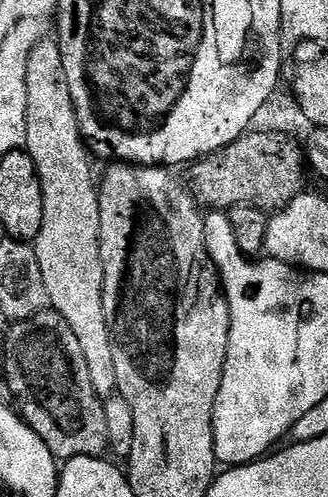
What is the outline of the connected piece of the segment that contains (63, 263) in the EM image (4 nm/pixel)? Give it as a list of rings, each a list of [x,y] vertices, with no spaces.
[[[56,39],[40,41],[38,47],[34,47],[34,51],[30,51],[30,59],[26,63],[26,139],[24,143],[30,159],[34,159],[34,167],[38,171],[40,182],[42,183],[42,231],[35,239],[34,248],[38,255],[38,267],[42,267],[42,283],[46,283],[48,303],[55,312],[62,315],[62,319],[66,319],[70,331],[74,331],[74,335],[78,335],[78,343],[82,347],[82,355],[86,355],[86,367],[90,367],[90,383],[94,383],[96,394],[99,397],[107,399],[116,393],[116,376],[114,375],[112,340],[110,339],[110,331],[106,327],[106,311],[102,307],[104,276],[102,275],[102,255],[100,254],[100,195],[97,178],[92,178],[92,165],[88,162],[90,149],[83,135],[80,134],[78,119],[74,111],[74,99],[70,99],[70,83],[66,83],[66,67],[62,67],[60,42]]]

